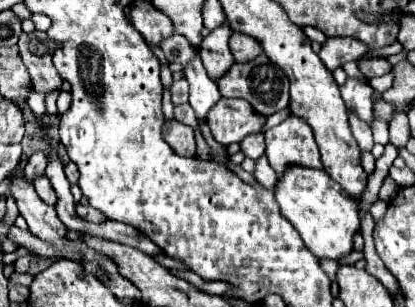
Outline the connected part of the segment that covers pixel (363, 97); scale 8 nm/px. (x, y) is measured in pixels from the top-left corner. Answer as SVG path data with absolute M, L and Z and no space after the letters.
M347 77L345 85L341 87L341 97L345 101L345 105L349 107L349 111L353 111L359 119L369 123L369 115L371 115L371 101L373 89L369 87L369 83L365 79L357 79L357 77Z

